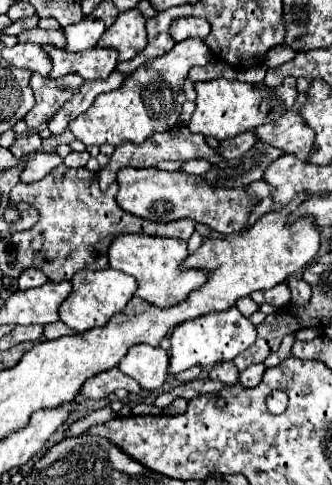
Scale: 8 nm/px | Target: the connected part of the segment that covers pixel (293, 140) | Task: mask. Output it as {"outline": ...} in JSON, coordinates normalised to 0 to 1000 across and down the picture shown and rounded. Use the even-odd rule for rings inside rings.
{"outline":[[[898,194],[886,219],[855,239],[843,239],[819,256],[777,260],[765,268],[765,280],[849,309],[855,318],[880,318],[898,330],[922,330],[946,297],[946,272],[916,256],[916,247],[898,235],[916,210],[922,210],[922,194]]]}

